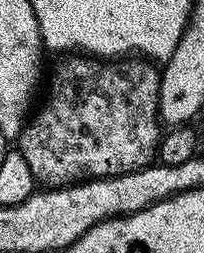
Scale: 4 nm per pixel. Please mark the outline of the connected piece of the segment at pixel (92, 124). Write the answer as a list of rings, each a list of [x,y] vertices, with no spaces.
[[[94,56],[60,58],[63,59],[56,64],[47,86],[47,99],[38,103],[17,139],[17,152],[25,156],[25,164],[29,164],[36,183],[43,188],[66,188],[80,180],[117,178],[152,165],[161,137],[160,67],[158,70],[154,61],[143,56],[124,56],[118,60],[100,60]]]

